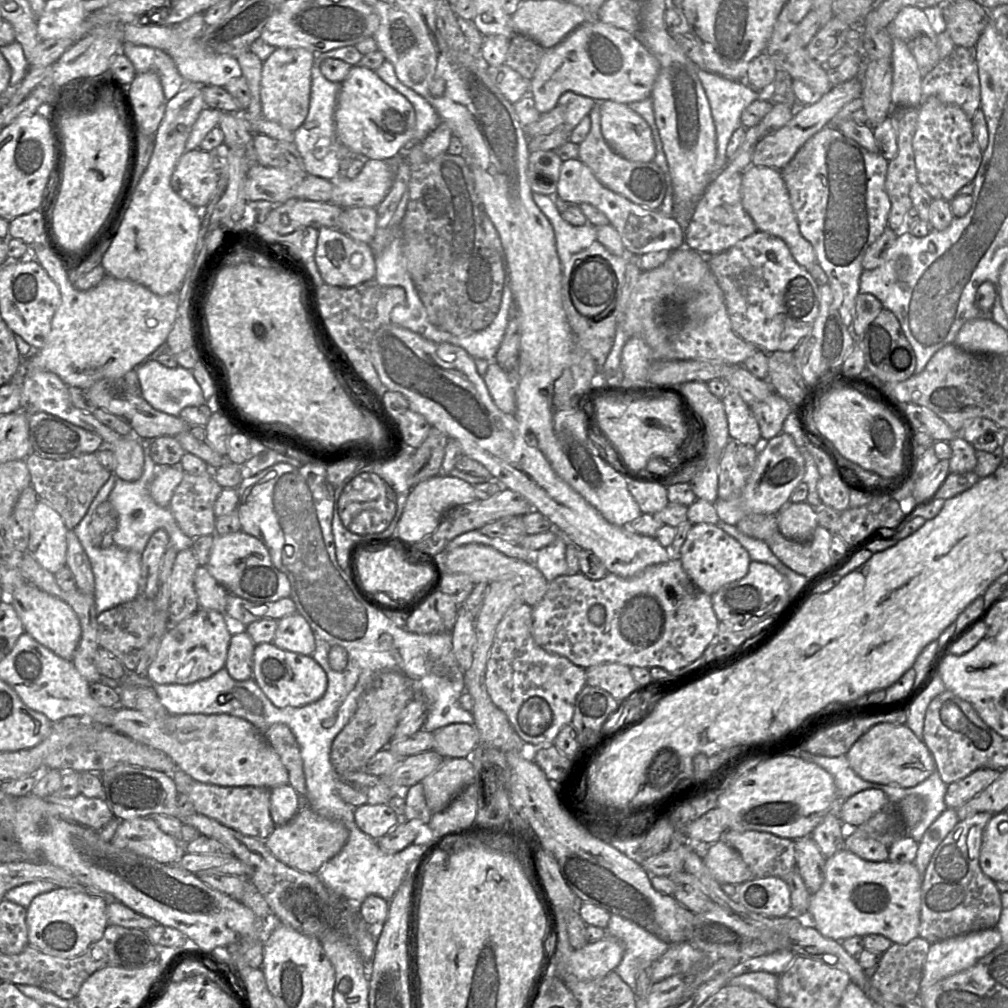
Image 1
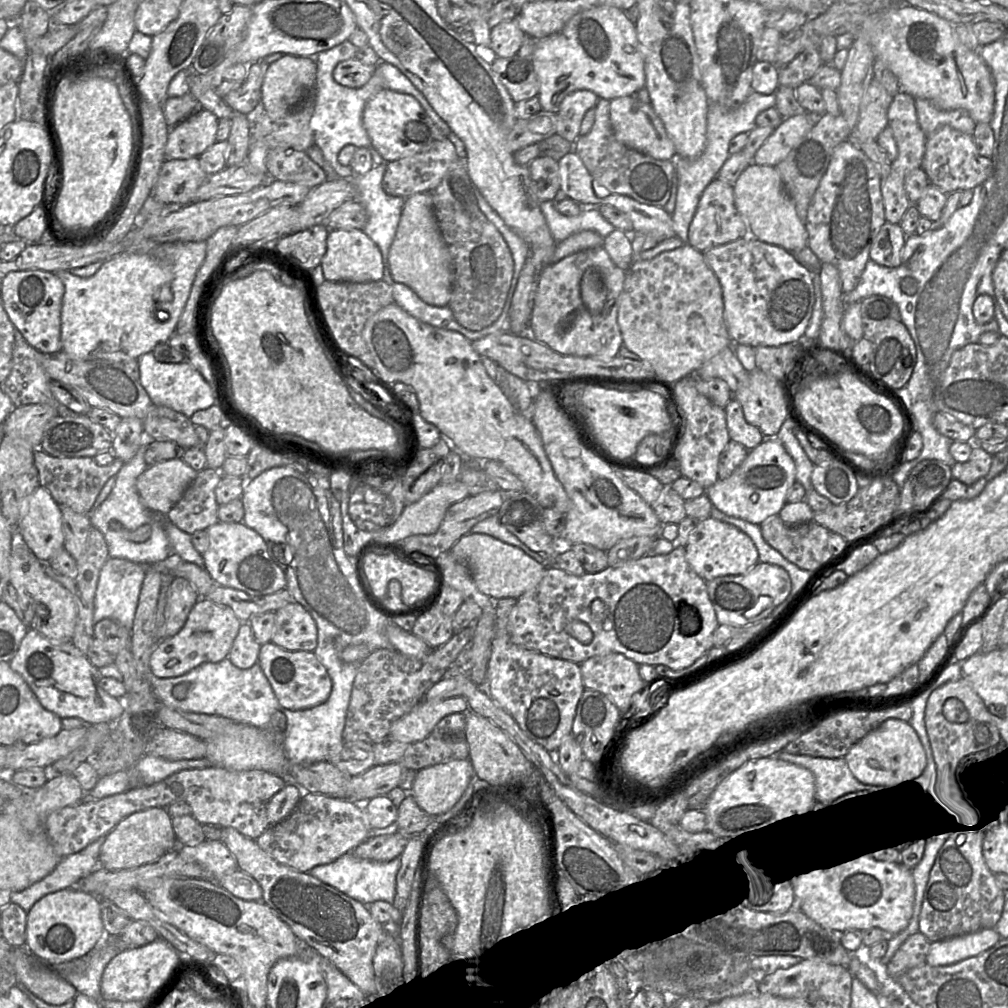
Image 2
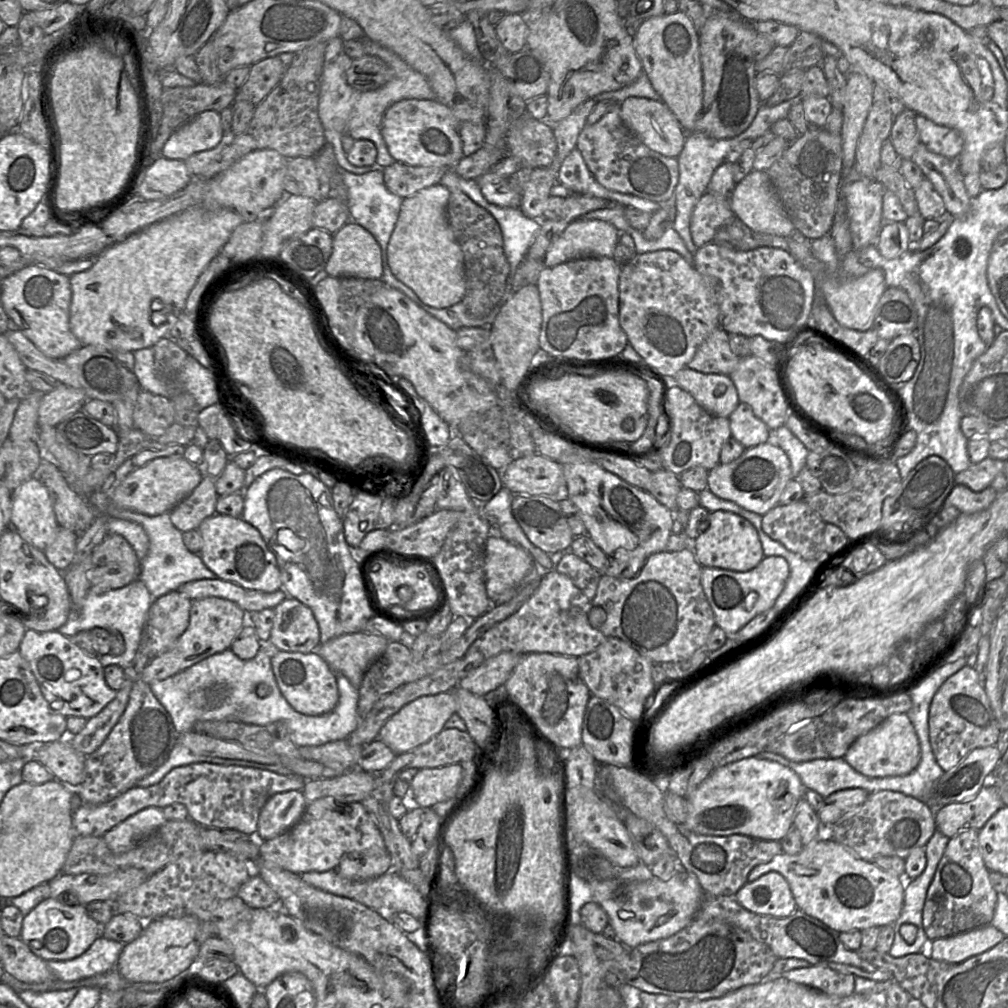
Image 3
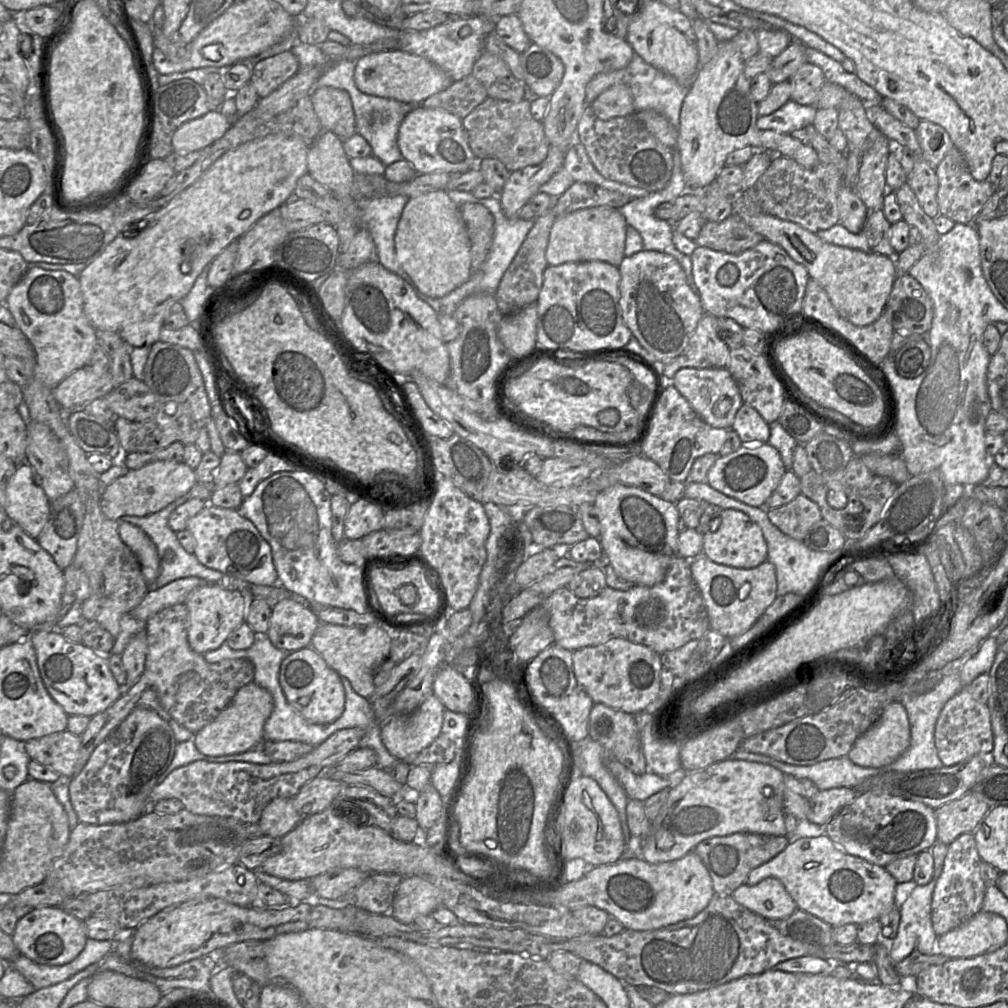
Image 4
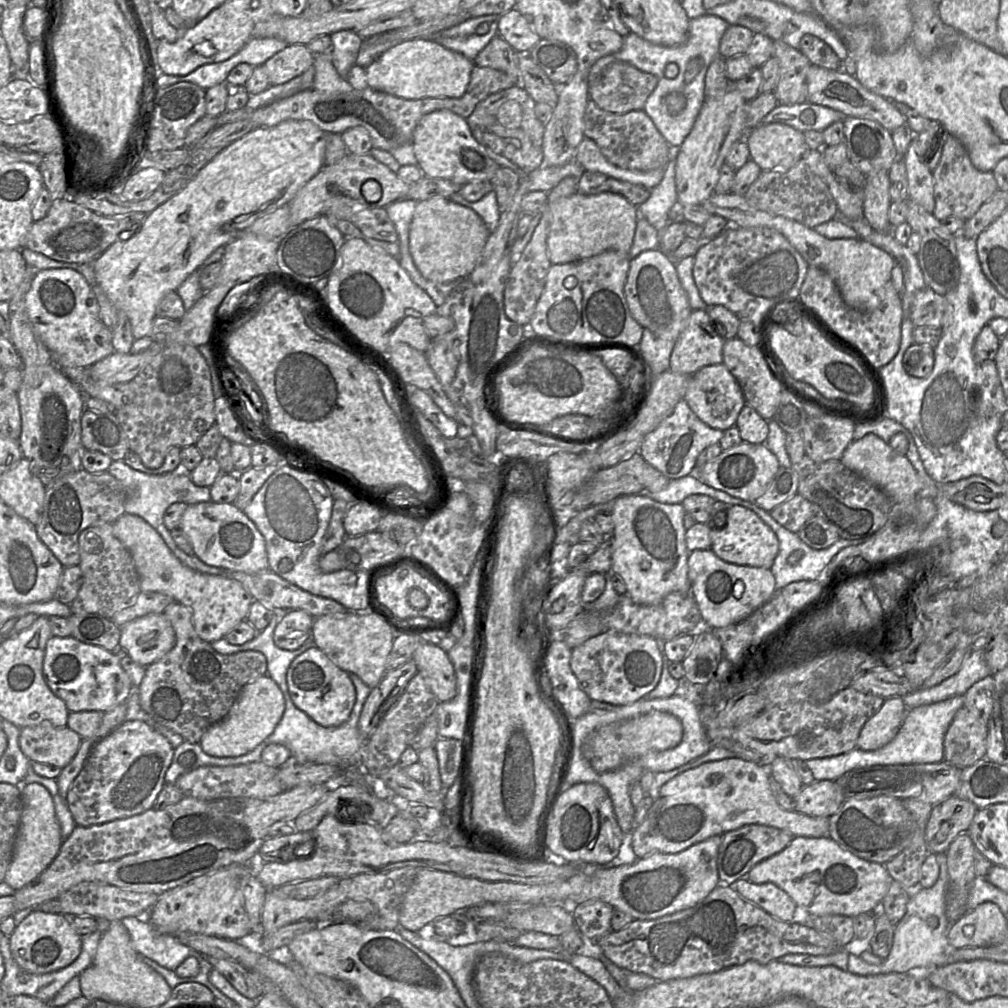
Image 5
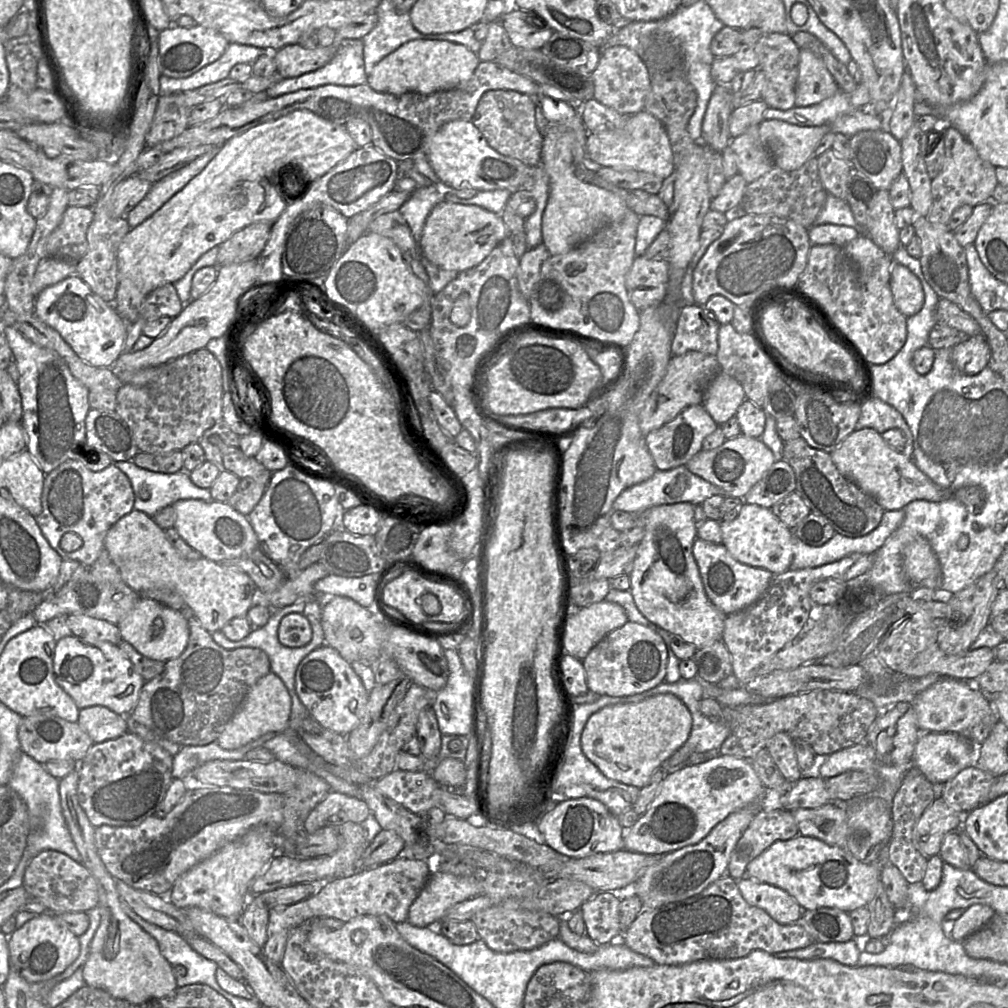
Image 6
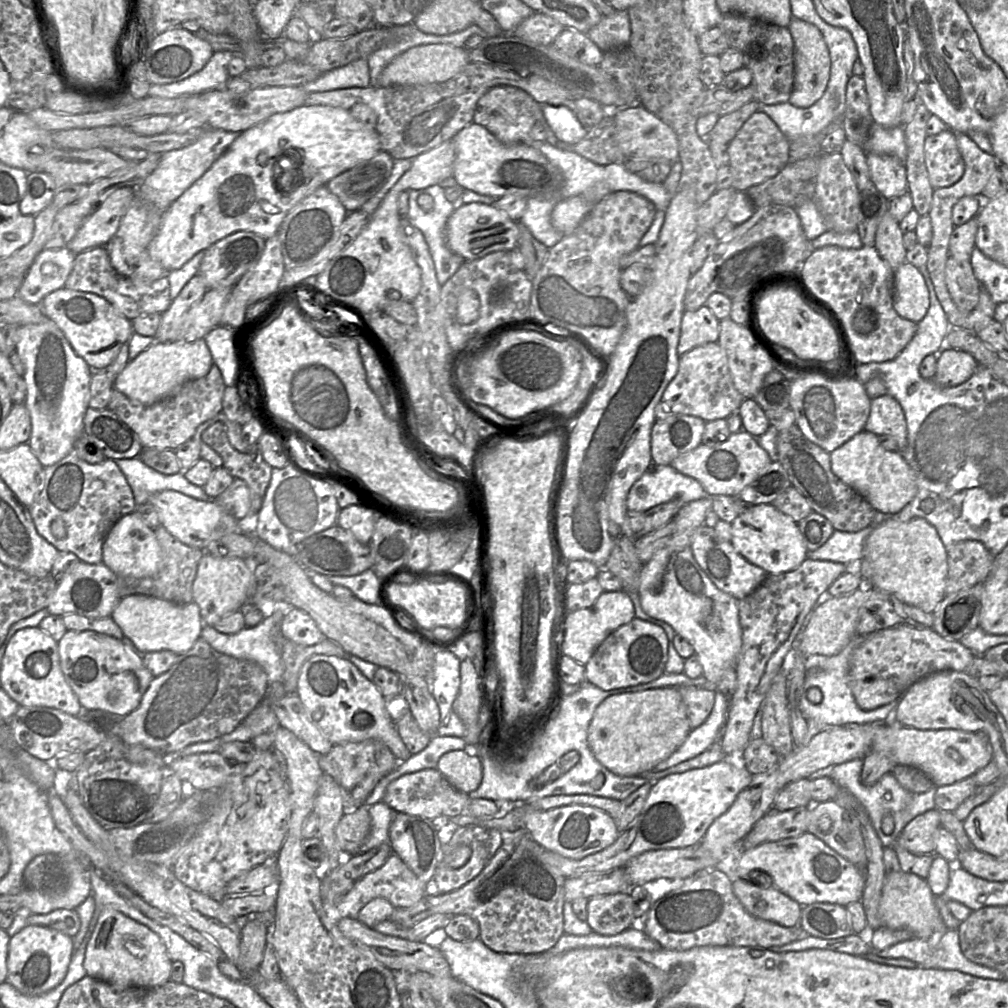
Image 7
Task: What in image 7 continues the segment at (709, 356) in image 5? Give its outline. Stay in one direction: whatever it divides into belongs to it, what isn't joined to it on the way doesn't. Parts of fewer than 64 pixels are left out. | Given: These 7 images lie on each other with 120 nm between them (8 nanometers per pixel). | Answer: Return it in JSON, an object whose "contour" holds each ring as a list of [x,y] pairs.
{"contour":[[[706,305],[696,311],[685,311],[677,346],[678,355],[682,356],[697,346],[718,341],[719,325],[720,321]]]}

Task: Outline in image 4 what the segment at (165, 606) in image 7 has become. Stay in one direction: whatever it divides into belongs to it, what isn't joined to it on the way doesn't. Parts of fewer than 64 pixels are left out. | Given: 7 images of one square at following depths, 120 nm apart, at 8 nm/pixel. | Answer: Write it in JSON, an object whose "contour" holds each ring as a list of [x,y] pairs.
{"contour":[[[142,632],[131,638],[120,655],[126,671],[126,682],[122,688],[122,693],[134,686],[143,674],[147,651],[146,635],[145,632]]]}

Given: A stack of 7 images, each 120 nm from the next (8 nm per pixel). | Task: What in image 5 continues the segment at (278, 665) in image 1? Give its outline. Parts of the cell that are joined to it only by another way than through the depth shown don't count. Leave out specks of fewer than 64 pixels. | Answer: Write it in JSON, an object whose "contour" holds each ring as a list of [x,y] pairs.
{"contour":[[[311,647],[298,655],[286,674],[290,697],[295,706],[324,727],[346,722],[355,704],[355,687],[348,673],[335,665],[319,648]]]}

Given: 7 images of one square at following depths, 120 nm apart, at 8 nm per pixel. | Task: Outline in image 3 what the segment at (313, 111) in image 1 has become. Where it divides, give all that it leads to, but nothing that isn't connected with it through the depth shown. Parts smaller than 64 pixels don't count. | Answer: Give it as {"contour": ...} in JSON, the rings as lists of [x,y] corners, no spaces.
{"contour":[[[338,36],[331,39],[325,47],[320,92],[318,99],[318,115],[324,129],[326,144],[331,146],[336,162],[344,170],[351,172],[344,165],[346,154],[342,147],[342,138],[346,135],[357,140],[369,140],[377,149],[376,166],[386,168],[396,160],[388,151],[381,134],[382,119],[385,111],[394,103],[406,99],[435,100],[435,94],[423,75],[410,68],[397,54],[367,38],[362,39],[365,55],[375,56],[383,60],[392,72],[390,80],[382,87],[366,92],[352,88],[346,79],[346,72],[352,59],[344,52],[344,40]]]}

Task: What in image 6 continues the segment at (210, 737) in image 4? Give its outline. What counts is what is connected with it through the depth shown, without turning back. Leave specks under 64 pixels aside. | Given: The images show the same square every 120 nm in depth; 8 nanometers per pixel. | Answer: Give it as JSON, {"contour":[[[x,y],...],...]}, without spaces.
{"contour":[[[271,671],[258,680],[217,738],[217,743],[226,750],[243,747],[266,733],[281,733],[288,729],[291,698],[282,680]]]}

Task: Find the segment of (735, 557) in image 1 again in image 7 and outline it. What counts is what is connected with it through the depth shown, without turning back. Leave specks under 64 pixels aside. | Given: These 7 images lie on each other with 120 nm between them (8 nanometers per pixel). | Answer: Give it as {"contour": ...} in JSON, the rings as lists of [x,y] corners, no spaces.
{"contour":[[[772,504],[754,505],[745,513],[738,515],[731,522],[730,542],[738,554],[751,564],[764,569],[768,575],[786,573],[798,568],[806,559],[808,552],[797,523],[791,517],[776,509]]]}

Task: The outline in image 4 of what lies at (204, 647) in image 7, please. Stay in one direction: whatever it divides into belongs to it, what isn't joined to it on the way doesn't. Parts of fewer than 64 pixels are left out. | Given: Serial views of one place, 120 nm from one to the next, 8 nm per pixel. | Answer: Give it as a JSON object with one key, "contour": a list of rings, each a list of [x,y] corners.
{"contour":[[[185,603],[168,606],[146,621],[148,651],[143,676],[170,716],[196,734],[219,715],[240,688],[253,681],[255,669],[253,663],[244,658],[208,663],[203,654],[190,647],[188,629],[189,613]]]}

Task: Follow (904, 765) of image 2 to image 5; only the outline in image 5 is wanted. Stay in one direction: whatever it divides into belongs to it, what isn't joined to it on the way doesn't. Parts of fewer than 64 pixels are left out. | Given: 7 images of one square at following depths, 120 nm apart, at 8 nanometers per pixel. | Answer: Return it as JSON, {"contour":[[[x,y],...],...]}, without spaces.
{"contour":[[[902,697],[884,699],[879,711],[861,729],[856,747],[873,751],[891,742],[899,732],[907,711]]]}

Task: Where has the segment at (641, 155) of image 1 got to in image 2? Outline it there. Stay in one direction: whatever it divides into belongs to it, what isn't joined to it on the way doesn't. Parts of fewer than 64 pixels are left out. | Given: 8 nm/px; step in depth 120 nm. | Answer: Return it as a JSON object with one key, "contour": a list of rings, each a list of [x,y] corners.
{"contour":[[[623,96],[610,101],[610,123],[618,142],[656,160],[674,161],[675,146],[668,137],[664,124],[651,104],[639,101],[635,96]]]}

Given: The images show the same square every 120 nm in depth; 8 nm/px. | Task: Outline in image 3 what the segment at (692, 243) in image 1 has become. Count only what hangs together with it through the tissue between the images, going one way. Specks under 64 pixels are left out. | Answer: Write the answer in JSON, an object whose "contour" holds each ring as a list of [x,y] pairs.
{"contour":[[[706,191],[697,202],[690,219],[690,233],[696,247],[713,241],[717,230],[735,216],[730,201]]]}

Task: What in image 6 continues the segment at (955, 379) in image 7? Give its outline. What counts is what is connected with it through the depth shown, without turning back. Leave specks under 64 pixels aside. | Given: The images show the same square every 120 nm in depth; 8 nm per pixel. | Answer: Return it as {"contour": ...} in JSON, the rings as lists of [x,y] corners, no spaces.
{"contour":[[[983,334],[974,335],[952,349],[952,363],[967,375],[980,373],[991,359],[991,349]]]}

